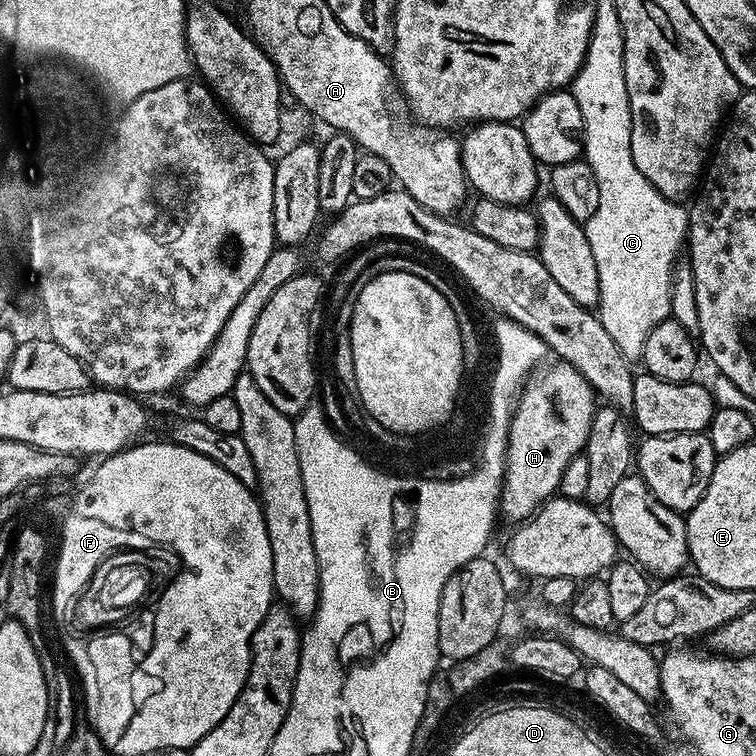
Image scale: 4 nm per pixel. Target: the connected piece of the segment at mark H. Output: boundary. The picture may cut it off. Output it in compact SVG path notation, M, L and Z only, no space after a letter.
M565 362L548 363L541 363L525 380L516 406L512 409L512 421L508 427L508 453L504 459L504 485L500 491L499 506L499 511L503 515L505 512L512 522L527 520L544 501L557 495L562 470L566 470L570 458L583 453L584 444L590 434L590 422L598 407L594 399L594 389L576 367Z

